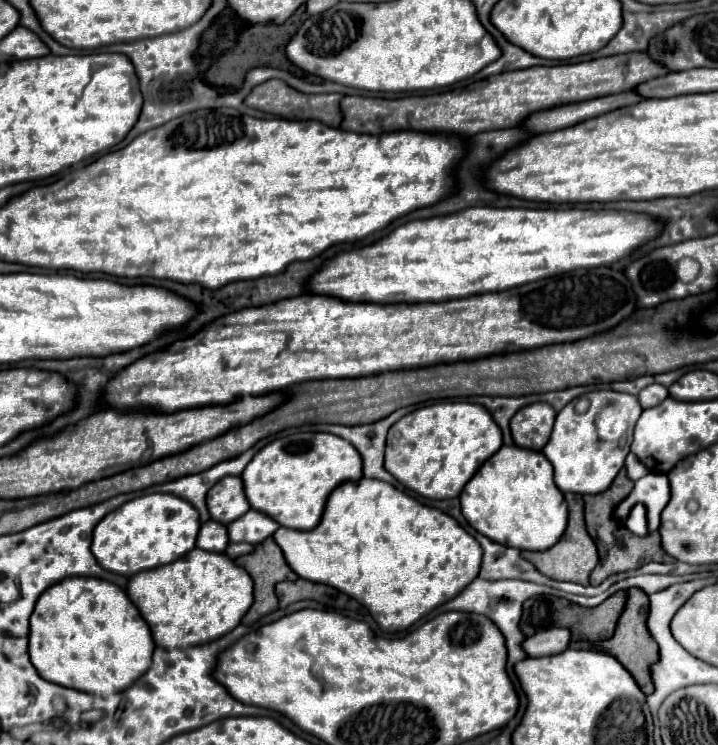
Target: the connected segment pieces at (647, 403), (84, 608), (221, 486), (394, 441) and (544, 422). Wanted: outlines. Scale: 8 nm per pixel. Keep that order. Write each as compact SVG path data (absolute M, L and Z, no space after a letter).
M650 384L638 394L638 402L642 408L652 408L660 404L664 398L668 398L668 388L662 384Z
M66 578L36 600L30 616L28 654L38 674L88 694L114 694L136 682L152 662L156 644L128 594L102 578Z
M226 476L220 482L216 482L208 490L206 502L208 502L208 512L212 520L222 524L234 522L236 518L244 516L250 510L240 476Z
M440 402L406 414L388 430L384 466L400 484L426 498L456 498L464 484L500 446L502 432L484 406Z
M536 402L520 408L510 420L514 444L520 448L542 450L550 438L554 418L556 412L546 402Z

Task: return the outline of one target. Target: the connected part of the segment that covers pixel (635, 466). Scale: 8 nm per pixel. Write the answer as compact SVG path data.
M628 454L628 458L626 458L626 470L628 470L628 478L630 480L638 480L638 478L642 478L646 474L644 464L640 464L634 454Z

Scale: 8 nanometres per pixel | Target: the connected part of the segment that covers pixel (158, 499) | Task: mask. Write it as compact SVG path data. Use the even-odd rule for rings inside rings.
M144 494L124 502L96 526L92 554L106 570L122 576L134 576L142 570L158 568L182 558L196 546L198 530L200 516L190 502L174 494Z

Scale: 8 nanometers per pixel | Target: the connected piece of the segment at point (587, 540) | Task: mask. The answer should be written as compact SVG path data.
M568 492L566 494L568 502L568 528L562 534L562 538L556 542L556 546L544 550L544 552L524 552L524 558L528 558L536 570L540 570L544 576L552 580L566 580L566 582L576 582L576 584L588 584L588 576L592 568L598 564L598 550L594 540L586 532L584 524L584 502L582 496Z

